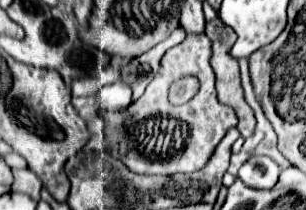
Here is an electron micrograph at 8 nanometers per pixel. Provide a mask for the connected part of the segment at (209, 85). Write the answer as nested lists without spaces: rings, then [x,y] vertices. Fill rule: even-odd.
[[[207,35],[187,37],[177,47],[169,49],[161,61],[163,65],[157,77],[147,85],[141,99],[127,107],[127,119],[117,131],[117,141],[111,141],[109,149],[113,157],[119,159],[129,171],[139,175],[175,175],[203,169],[225,133],[237,127],[235,111],[217,101],[213,71],[201,71],[199,91],[187,103],[173,105],[169,99],[163,99],[165,91],[169,91],[171,75],[181,75],[181,71],[195,71],[193,55],[197,49],[205,49],[211,55],[211,41]]]

